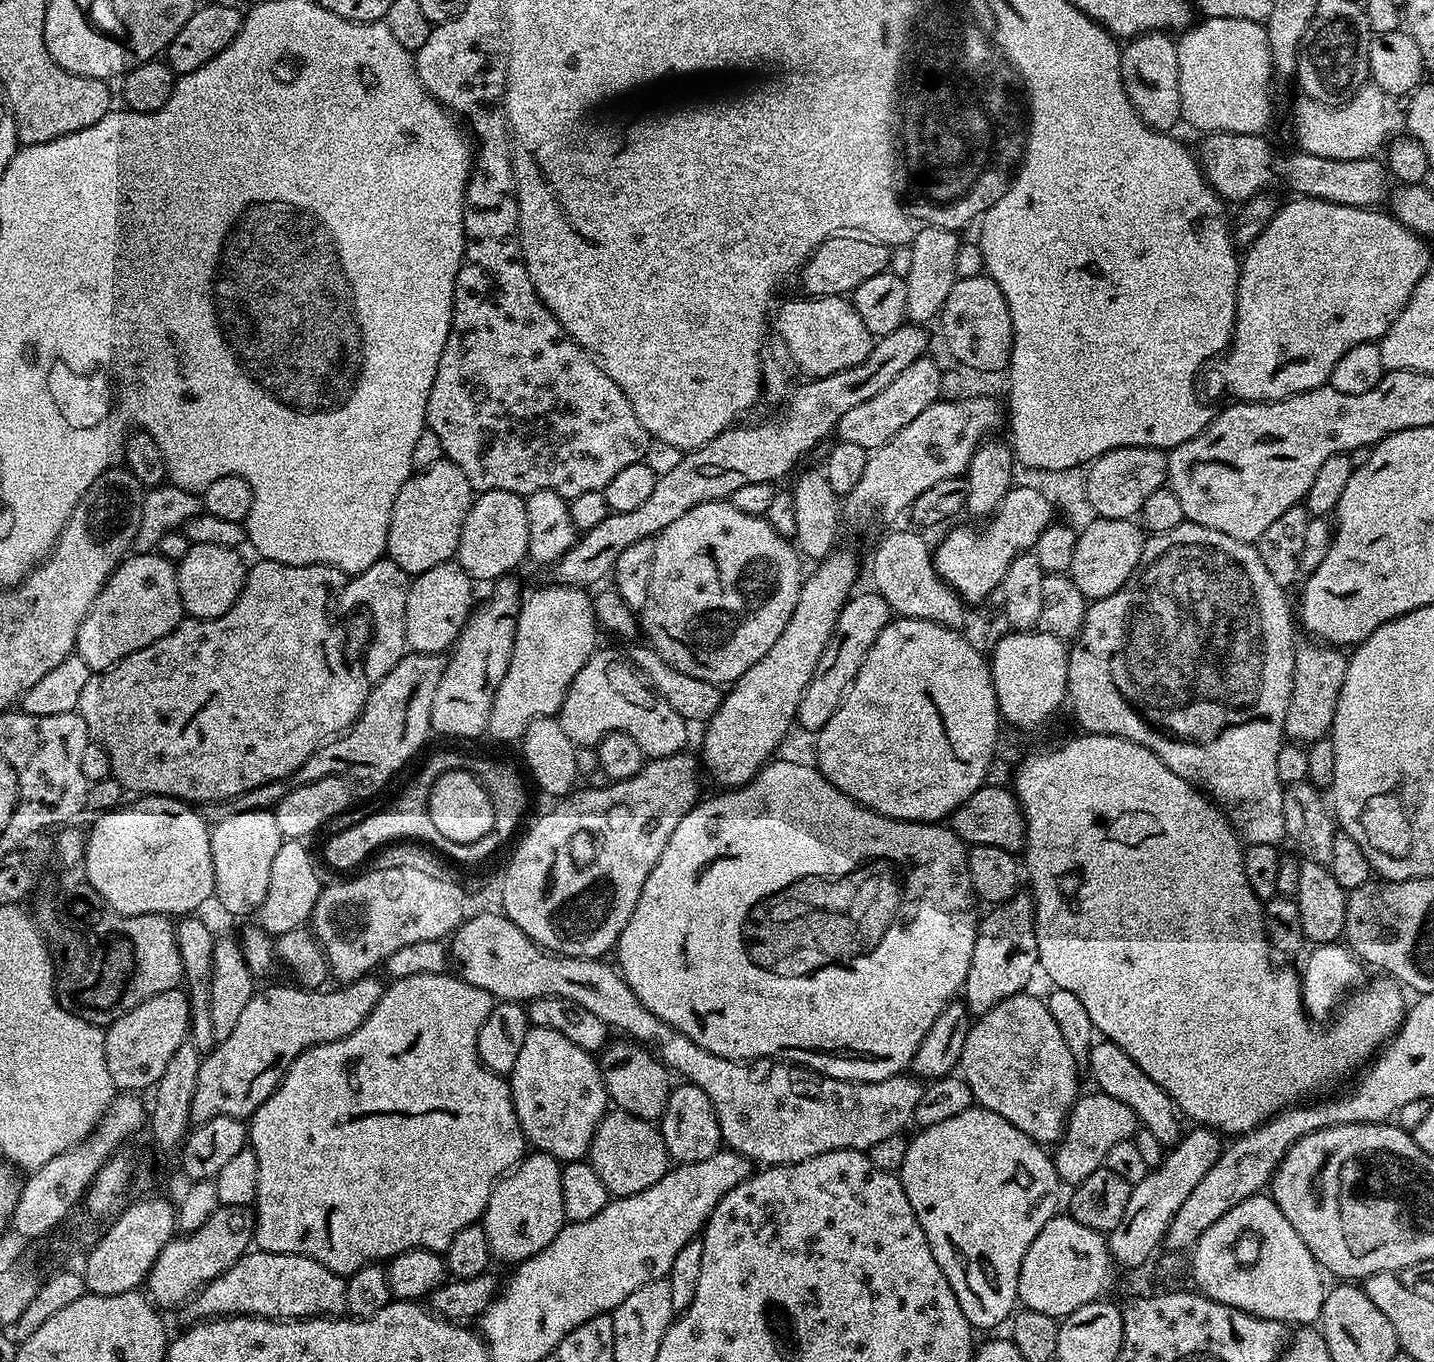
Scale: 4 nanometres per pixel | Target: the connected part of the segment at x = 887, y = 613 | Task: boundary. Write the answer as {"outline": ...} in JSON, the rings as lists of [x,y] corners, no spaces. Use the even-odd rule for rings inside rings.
{"outline":[[[857,591],[848,597],[844,608],[838,614],[838,622],[830,634],[830,642],[826,650],[822,650],[822,658],[818,658],[818,670],[814,670],[814,678],[810,678],[810,686],[802,694],[802,702],[798,702],[795,723],[800,724],[809,734],[815,734],[834,718],[834,710],[838,710],[845,692],[854,682],[858,670],[862,670],[862,662],[866,662],[866,654],[870,654],[870,646],[878,642],[878,634],[893,619],[894,613],[887,601],[879,592]]]}

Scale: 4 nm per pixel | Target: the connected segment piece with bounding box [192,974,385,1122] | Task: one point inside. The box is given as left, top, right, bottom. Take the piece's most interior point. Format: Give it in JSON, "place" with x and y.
{"place":[244,1068]}

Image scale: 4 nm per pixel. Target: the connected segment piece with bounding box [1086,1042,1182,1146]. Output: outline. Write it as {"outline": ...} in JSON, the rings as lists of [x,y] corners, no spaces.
{"outline":[[[1107,1042],[1093,1043],[1092,1050],[1088,1054],[1087,1067],[1092,1067],[1092,1076],[1096,1079],[1095,1087],[1106,1093],[1110,1098],[1118,1098],[1118,1102],[1126,1102],[1130,1110],[1134,1110],[1137,1121],[1148,1132],[1153,1141],[1156,1140],[1163,1146],[1171,1146],[1180,1139],[1182,1127],[1180,1128],[1181,1117],[1178,1109],[1168,1095],[1116,1044]]]}

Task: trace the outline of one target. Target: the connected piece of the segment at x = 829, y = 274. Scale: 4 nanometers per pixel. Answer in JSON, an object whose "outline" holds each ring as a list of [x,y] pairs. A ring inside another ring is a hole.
{"outline":[[[837,234],[827,237],[816,245],[808,259],[803,261],[804,288],[809,297],[842,296],[847,297],[866,278],[874,278],[874,274],[889,271],[889,245],[880,243],[879,239],[867,238],[859,240],[856,234]]]}

